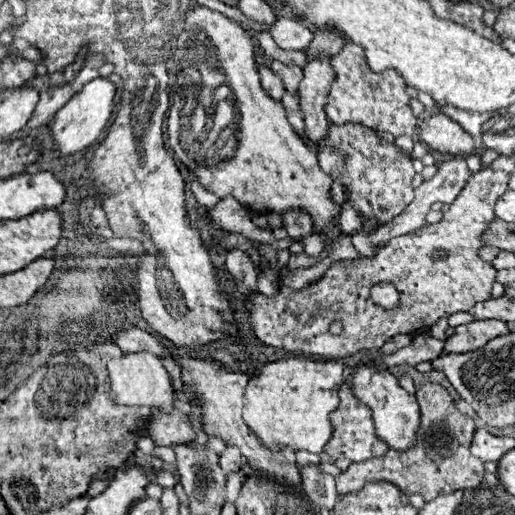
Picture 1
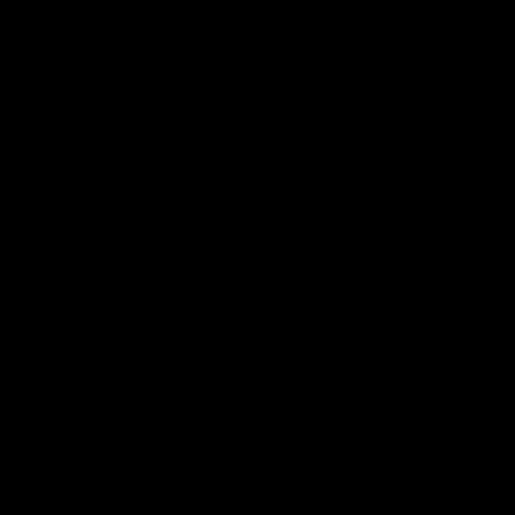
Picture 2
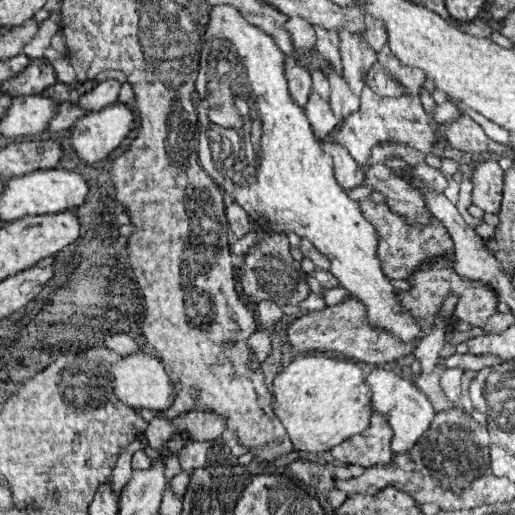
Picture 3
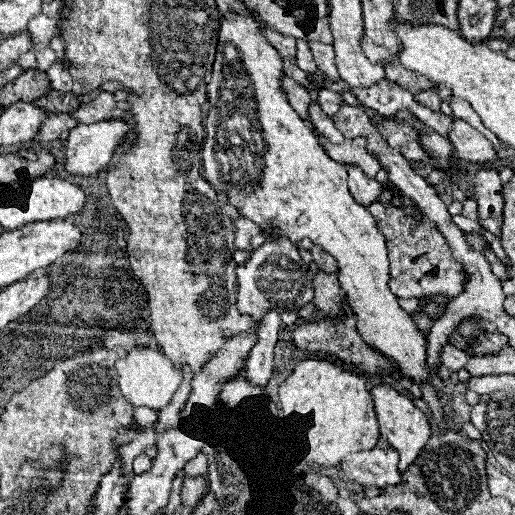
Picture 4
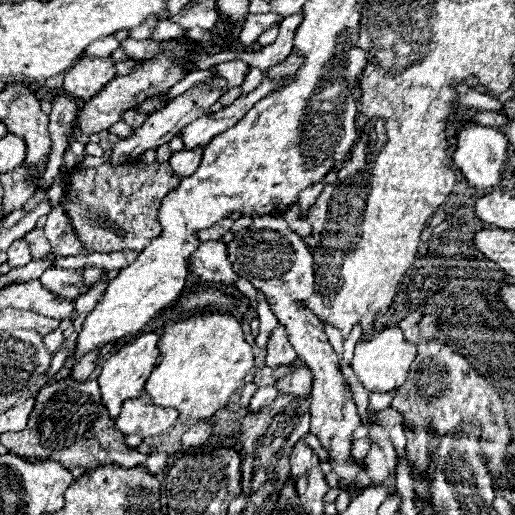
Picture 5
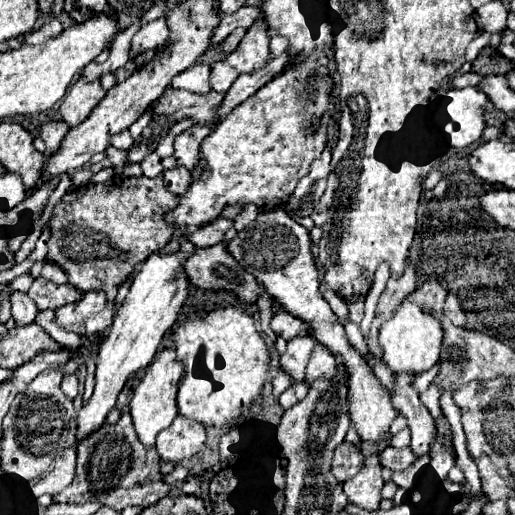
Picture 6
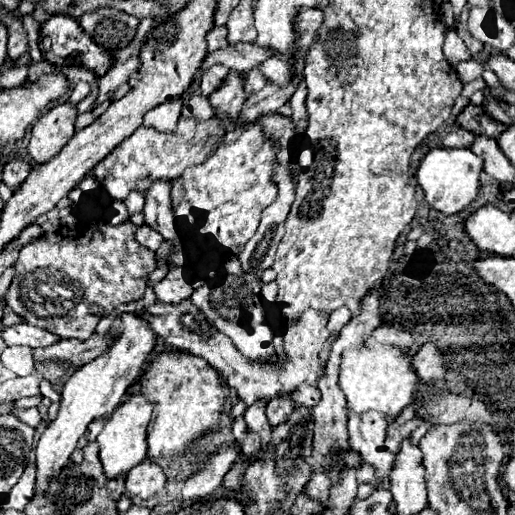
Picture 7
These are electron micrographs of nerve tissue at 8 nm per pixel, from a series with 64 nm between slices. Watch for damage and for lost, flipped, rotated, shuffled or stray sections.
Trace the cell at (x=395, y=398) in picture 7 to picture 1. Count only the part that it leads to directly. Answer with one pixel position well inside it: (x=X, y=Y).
(x=139, y=380)

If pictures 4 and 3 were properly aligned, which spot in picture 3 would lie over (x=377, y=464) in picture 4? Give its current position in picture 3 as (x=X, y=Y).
(x=370, y=445)

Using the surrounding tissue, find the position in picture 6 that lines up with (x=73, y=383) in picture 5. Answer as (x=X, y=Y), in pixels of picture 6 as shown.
(x=104, y=423)

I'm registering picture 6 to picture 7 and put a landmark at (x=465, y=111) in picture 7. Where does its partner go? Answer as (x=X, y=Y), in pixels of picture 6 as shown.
(x=483, y=55)

